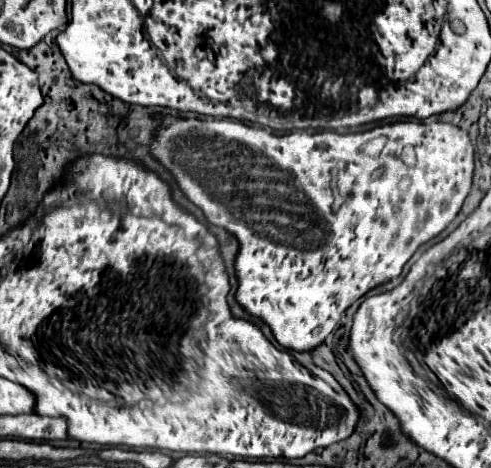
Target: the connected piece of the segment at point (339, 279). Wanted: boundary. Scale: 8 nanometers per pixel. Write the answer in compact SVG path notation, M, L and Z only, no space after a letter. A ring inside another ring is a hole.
M161 117L161 127L157 131L157 141L153 143L153 155L173 173L179 187L187 195L189 201L193 201L197 207L203 209L209 223L225 227L229 233L233 233L239 243L239 255L235 261L237 277L239 277L239 289L237 289L237 301L255 317L261 317L273 331L275 339L293 351L311 351L323 339L335 329L341 313L355 303L359 297L363 297L367 291L375 289L381 283L387 283L389 279L397 277L403 269L403 265L411 259L411 255L417 251L419 245L439 235L457 215L461 209L469 187L473 179L473 145L469 141L469 135L451 125L451 123L421 123L421 121L397 121L389 125L375 127L365 133L335 133L335 131L291 131L291 133L275 133L267 127L255 127L255 125L243 125L235 119L173 119L173 117ZM385 137L387 143L379 153L379 159L369 159L361 155L361 147L375 139ZM371 171L377 171L379 177L371 179Z

